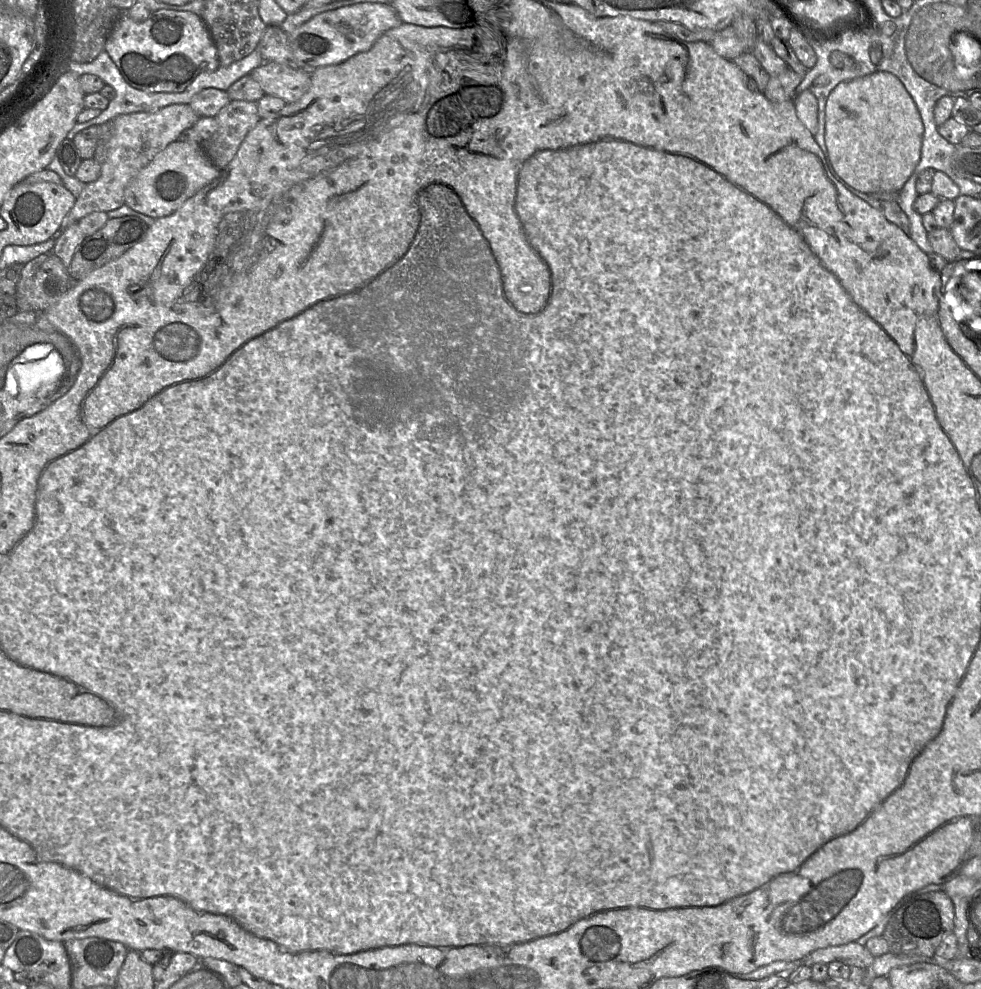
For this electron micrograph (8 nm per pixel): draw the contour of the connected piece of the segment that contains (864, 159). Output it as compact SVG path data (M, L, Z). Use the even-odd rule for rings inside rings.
M877 71L842 81L830 92L825 106L827 161L836 177L877 200L896 201L899 191L913 174L921 157L924 127L912 97L892 73Z

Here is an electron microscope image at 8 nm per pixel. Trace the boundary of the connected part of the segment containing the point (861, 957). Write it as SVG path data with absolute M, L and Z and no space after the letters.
M853 941L843 945L817 949L803 959L803 964L812 966L815 963L829 964L833 961L840 961L850 967L871 970L874 959L875 957L865 945Z

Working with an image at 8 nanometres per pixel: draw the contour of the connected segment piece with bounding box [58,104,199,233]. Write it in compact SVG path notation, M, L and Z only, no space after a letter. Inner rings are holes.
M172 104L154 112L136 112L131 114L118 115L112 120L112 135L109 140L101 146L98 161L101 164L101 174L93 182L86 184L70 212L63 219L58 233L62 233L68 226L78 223L80 219L92 212L109 212L125 204L124 190L130 181L148 165L154 157L165 149L170 143L179 140L180 134L191 128L199 116L189 104Z

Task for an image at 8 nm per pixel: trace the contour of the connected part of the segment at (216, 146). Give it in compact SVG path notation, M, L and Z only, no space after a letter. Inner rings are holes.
M232 100L215 116L217 130L207 140L201 141L201 148L208 160L223 170L235 157L249 131L261 119L257 102Z

